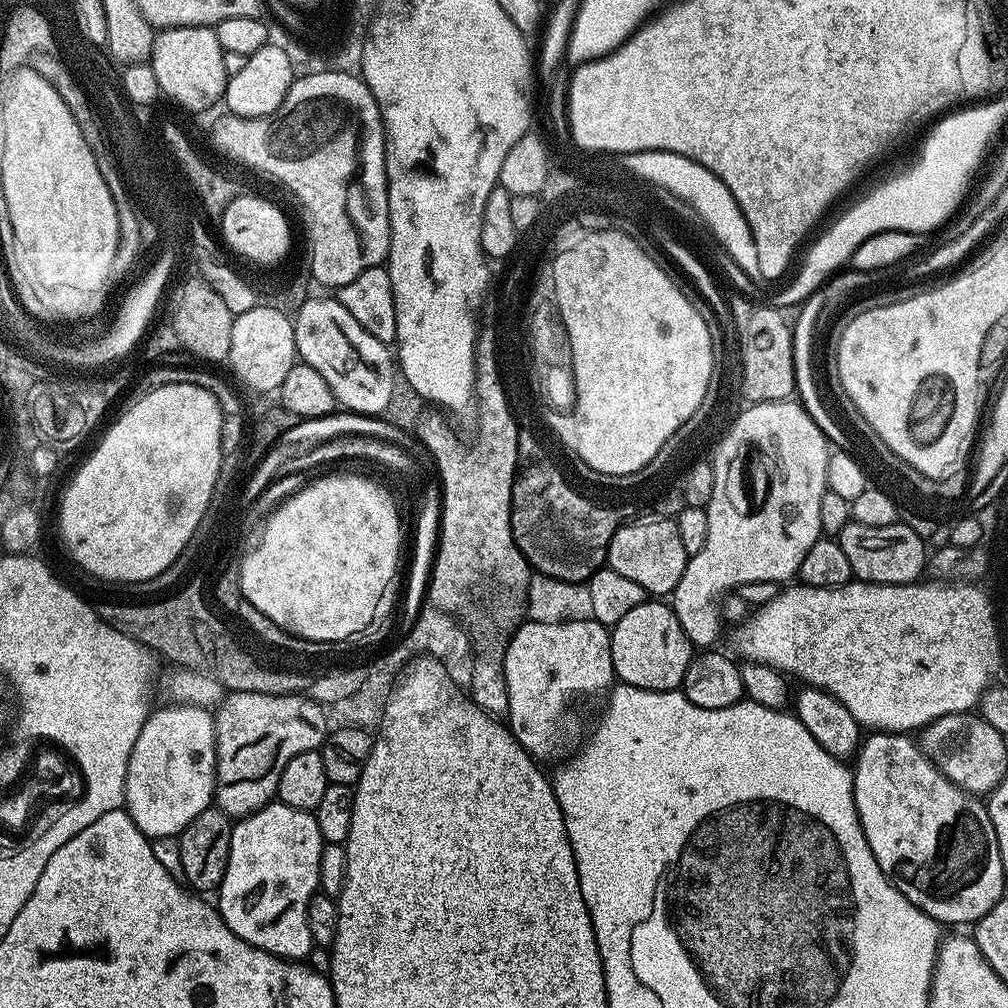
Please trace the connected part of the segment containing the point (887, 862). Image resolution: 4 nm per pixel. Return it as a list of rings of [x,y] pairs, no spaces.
[[[878,732],[863,737],[862,743],[855,753],[854,767],[852,768],[852,785],[854,786],[854,806],[858,810],[858,818],[862,830],[866,834],[866,842],[870,842],[870,850],[874,850],[874,858],[878,858],[878,866],[887,874],[892,885],[906,897],[914,906],[918,906],[929,916],[934,918],[941,925],[947,924],[968,924],[975,925],[977,920],[984,917],[988,911],[996,905],[1005,895],[1004,884],[1006,878],[1002,874],[1002,858],[998,854],[998,838],[994,834],[994,826],[990,822],[985,801],[977,798],[973,793],[967,792],[965,788],[960,788],[950,778],[946,778],[936,769],[934,763],[924,749],[911,735],[901,734],[899,732]]]

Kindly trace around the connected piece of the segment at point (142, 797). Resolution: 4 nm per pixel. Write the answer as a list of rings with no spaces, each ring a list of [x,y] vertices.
[[[179,702],[171,705],[173,708],[160,708],[151,713],[145,720],[142,730],[138,734],[138,742],[134,742],[134,750],[130,754],[130,762],[126,770],[126,786],[124,787],[124,802],[126,811],[130,818],[142,830],[142,834],[153,841],[166,840],[179,837],[188,824],[194,822],[196,818],[207,808],[213,807],[216,795],[216,722],[213,713],[207,707],[198,704],[181,704]]]

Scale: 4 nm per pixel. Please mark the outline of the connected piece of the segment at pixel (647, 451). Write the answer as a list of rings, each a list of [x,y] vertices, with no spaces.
[[[615,227],[610,228],[605,232],[589,232],[581,236],[581,240],[579,237],[579,239],[573,243],[571,250],[568,251],[568,256],[560,256],[560,264],[556,264],[556,292],[559,299],[557,309],[561,314],[561,324],[564,324],[565,332],[568,335],[569,346],[572,351],[574,382],[576,383],[576,388],[578,390],[578,452],[584,452],[584,461],[593,467],[594,470],[601,471],[602,474],[633,475],[636,472],[642,472],[644,468],[651,465],[655,455],[669,443],[667,440],[672,440],[673,437],[675,437],[678,429],[682,427],[688,419],[690,419],[702,404],[703,399],[706,398],[707,390],[714,382],[714,376],[712,376],[712,332],[708,329],[708,324],[704,321],[703,314],[700,313],[690,301],[688,301],[687,294],[684,293],[670,277],[668,277],[667,270],[664,269],[663,266],[660,265],[659,262],[656,261],[642,245],[640,245],[642,243],[639,239],[628,237],[626,233],[620,232]]]

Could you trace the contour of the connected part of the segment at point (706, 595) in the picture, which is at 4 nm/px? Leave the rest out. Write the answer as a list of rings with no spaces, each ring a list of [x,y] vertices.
[[[789,398],[787,400],[775,400],[774,402],[762,402],[761,404],[749,403],[747,407],[748,409],[729,426],[728,433],[721,438],[720,445],[716,448],[716,453],[710,457],[710,463],[714,470],[714,494],[710,498],[706,509],[708,521],[710,522],[710,530],[706,530],[706,546],[702,546],[702,550],[698,550],[698,554],[688,557],[686,570],[670,597],[670,607],[675,612],[676,617],[680,619],[681,624],[684,625],[686,638],[700,650],[711,649],[715,645],[712,643],[720,636],[719,626],[712,623],[718,620],[718,605],[721,603],[722,598],[750,582],[791,581],[799,573],[802,558],[806,558],[810,546],[814,546],[814,542],[818,542],[822,538],[820,530],[822,526],[822,494],[828,491],[828,457],[830,455],[830,443],[827,437],[815,424],[814,418],[807,413],[799,399]]]

